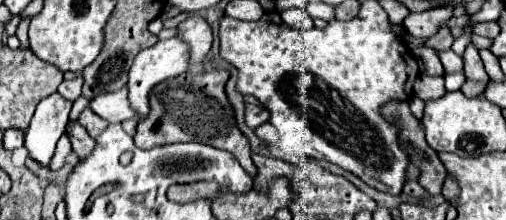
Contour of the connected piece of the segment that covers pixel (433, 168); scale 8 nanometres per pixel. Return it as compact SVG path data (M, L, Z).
M386 102L382 106L384 118L398 128L398 144L408 154L410 162L420 168L420 186L430 194L440 194L446 168L424 138L420 120L410 112L408 102Z

